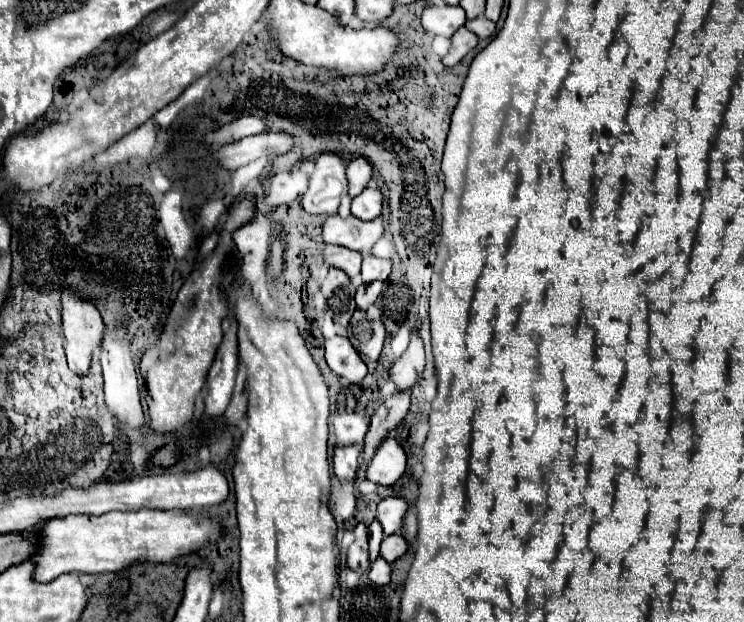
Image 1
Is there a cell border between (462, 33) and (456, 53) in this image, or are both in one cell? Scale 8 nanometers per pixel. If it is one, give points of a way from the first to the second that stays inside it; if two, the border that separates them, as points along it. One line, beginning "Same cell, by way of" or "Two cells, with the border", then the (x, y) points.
Same cell, by way of (460, 43)

